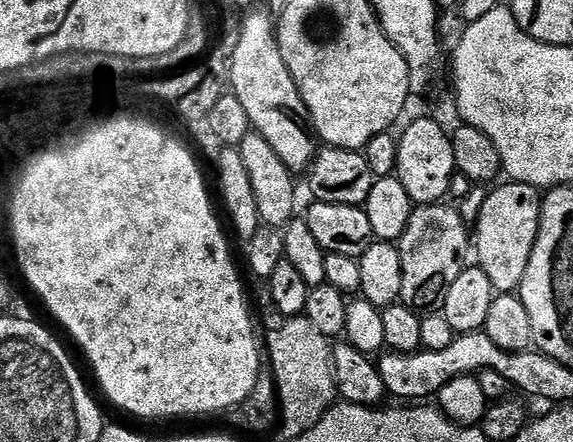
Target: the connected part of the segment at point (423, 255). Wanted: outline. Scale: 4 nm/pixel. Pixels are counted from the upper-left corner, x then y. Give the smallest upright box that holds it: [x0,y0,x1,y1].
[399,202,471,314]

